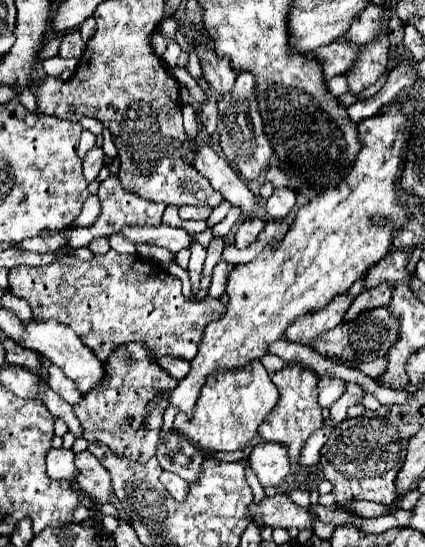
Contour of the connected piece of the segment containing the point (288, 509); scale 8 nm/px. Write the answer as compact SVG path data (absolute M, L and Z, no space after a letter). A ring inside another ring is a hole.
M287 494L267 496L261 502L253 500L253 504L249 506L249 518L257 526L267 524L273 528L281 526L281 528L297 528L297 530L303 530L317 520L305 508L291 502Z

